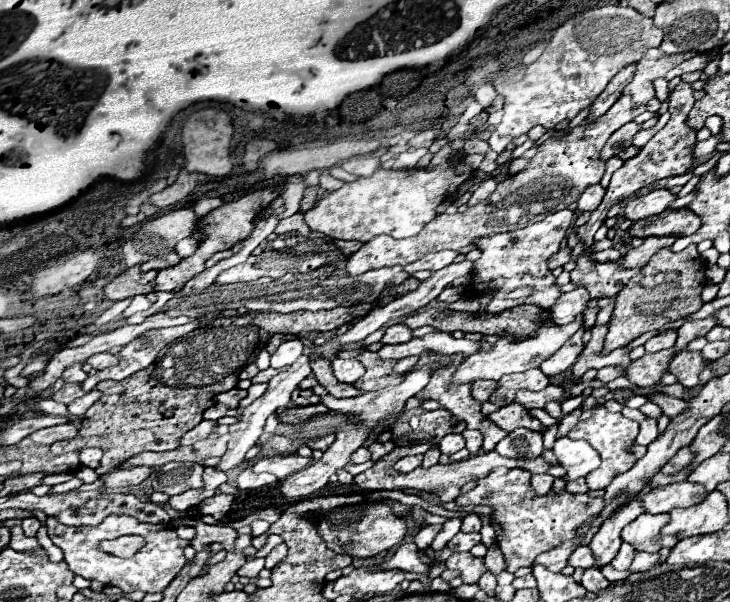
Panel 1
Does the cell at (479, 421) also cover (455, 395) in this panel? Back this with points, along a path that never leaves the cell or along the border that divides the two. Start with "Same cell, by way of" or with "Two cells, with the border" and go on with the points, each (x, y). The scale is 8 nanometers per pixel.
Same cell, by way of (471, 419)

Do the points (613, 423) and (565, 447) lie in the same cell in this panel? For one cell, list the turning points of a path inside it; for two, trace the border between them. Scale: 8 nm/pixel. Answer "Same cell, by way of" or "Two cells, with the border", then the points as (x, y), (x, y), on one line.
Two cells, with the border (568, 437), (575, 440), (587, 440), (600, 454), (600, 466), (589, 472), (586, 477)

